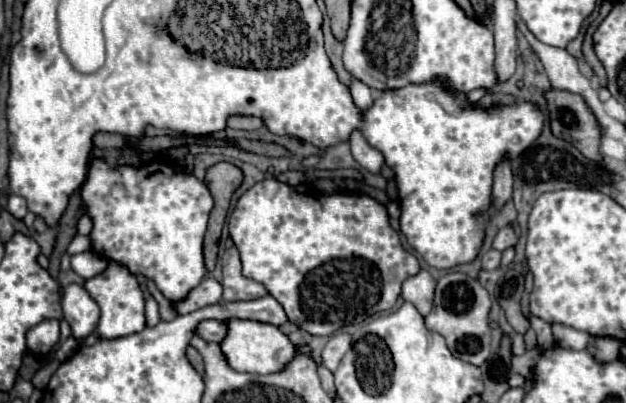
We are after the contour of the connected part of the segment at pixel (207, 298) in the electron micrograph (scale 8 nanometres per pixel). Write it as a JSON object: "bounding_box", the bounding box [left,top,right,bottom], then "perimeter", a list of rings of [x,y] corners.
{"bounding_box":[174,277,222,315],"perimeter":[[[206,277],[196,289],[190,291],[190,295],[188,295],[184,301],[174,303],[174,309],[176,309],[178,313],[182,313],[182,315],[184,315],[184,313],[192,313],[192,311],[196,311],[196,309],[200,309],[200,307],[218,303],[220,297],[222,297],[222,285],[220,285],[216,279]]]}

